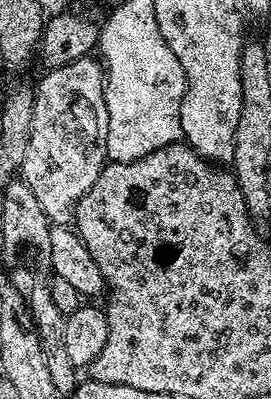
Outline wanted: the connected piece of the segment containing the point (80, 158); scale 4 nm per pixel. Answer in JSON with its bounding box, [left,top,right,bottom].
[19,56,107,227]

